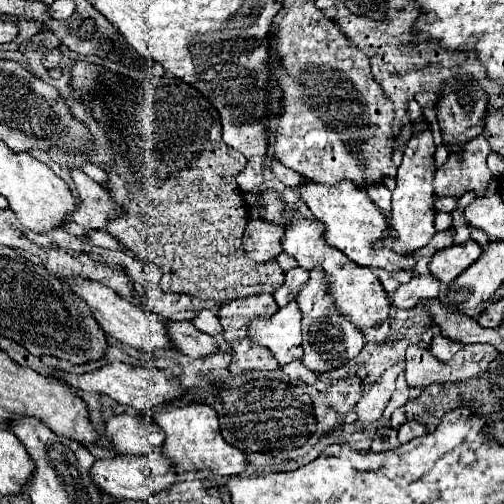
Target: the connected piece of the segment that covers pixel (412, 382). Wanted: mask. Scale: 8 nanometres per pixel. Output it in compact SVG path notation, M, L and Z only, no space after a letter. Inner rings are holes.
M408 345L406 349L406 381L410 387L424 389L432 383L456 383L462 379L472 379L486 369L486 363L492 361L488 353L498 355L492 347L486 347L486 353L480 353L480 345L464 345L454 359L440 363L428 349L420 345Z

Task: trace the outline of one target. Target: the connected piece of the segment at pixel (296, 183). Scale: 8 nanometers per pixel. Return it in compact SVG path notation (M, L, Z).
M274 161L274 163L272 163L272 171L274 171L274 175L276 175L286 187L300 187L300 183L306 183L304 177L300 177L296 171L284 167L280 161Z

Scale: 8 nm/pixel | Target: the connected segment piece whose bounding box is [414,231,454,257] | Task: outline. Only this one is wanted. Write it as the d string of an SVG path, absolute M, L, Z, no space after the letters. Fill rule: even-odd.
M442 231L442 233L436 233L436 237L432 237L432 243L424 245L424 247L422 247L422 249L418 249L414 255L416 255L416 257L434 255L434 253L438 253L440 249L446 249L446 247L450 247L452 243L454 243L454 237L452 237L452 233L450 233L450 231Z

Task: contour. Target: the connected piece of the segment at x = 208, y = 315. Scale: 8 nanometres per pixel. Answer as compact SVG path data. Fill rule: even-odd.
M210 309L200 311L200 313L196 315L196 319L194 319L194 325L196 325L196 329L198 329L198 331L208 333L208 335L212 335L212 337L216 337L216 335L220 335L220 333L222 333L220 319L218 319L218 317L216 317L216 313L214 313L214 311L210 311Z

